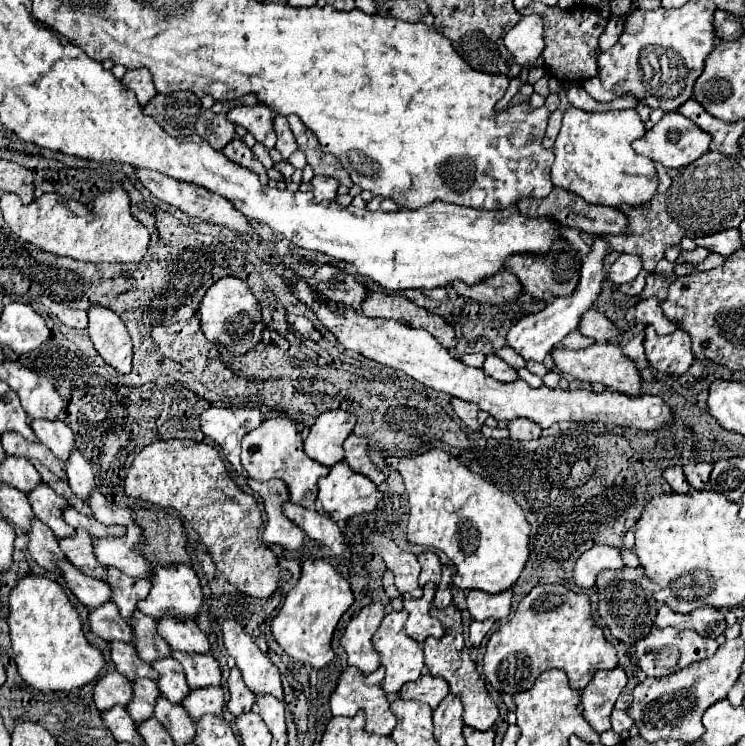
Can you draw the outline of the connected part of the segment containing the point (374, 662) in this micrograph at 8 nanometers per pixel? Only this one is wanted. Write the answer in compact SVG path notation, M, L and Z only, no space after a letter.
M380 601L366 605L360 615L348 623L340 639L348 653L348 665L358 667L362 673L372 673L380 665L380 653L374 649L372 637L384 615L384 605Z

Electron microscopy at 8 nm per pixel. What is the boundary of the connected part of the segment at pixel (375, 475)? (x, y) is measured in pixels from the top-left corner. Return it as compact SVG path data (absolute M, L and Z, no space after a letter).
M350 435L344 441L344 461L350 465L352 471L366 475L368 479L372 479L376 485L380 485L384 481L384 473L380 473L374 463L368 459L368 451L366 451L366 439L358 437L358 435Z

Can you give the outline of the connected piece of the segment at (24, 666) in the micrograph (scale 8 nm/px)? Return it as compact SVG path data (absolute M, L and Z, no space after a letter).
M24 577L10 593L8 625L18 673L34 689L72 691L100 677L104 653L86 639L76 607L54 579Z

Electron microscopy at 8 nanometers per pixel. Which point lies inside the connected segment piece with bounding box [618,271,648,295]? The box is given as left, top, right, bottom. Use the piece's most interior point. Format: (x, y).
(634, 287)

